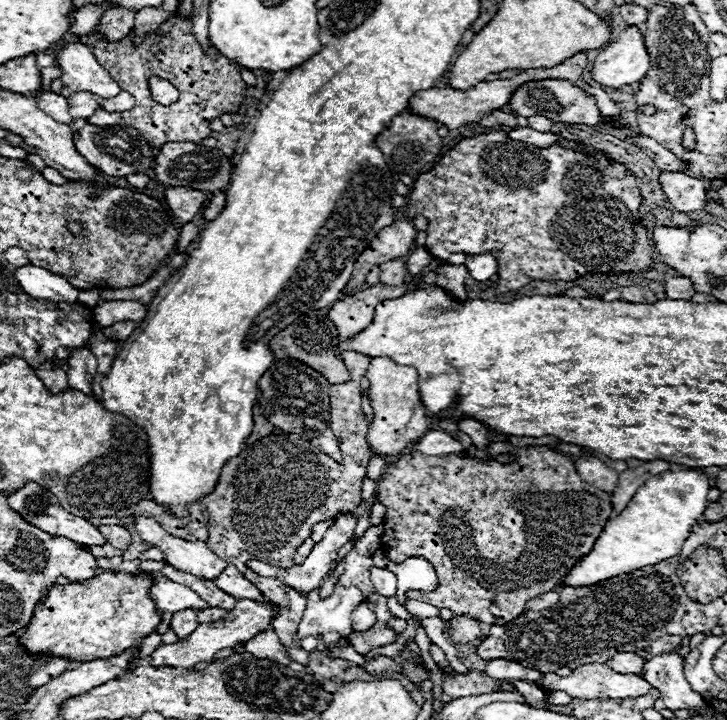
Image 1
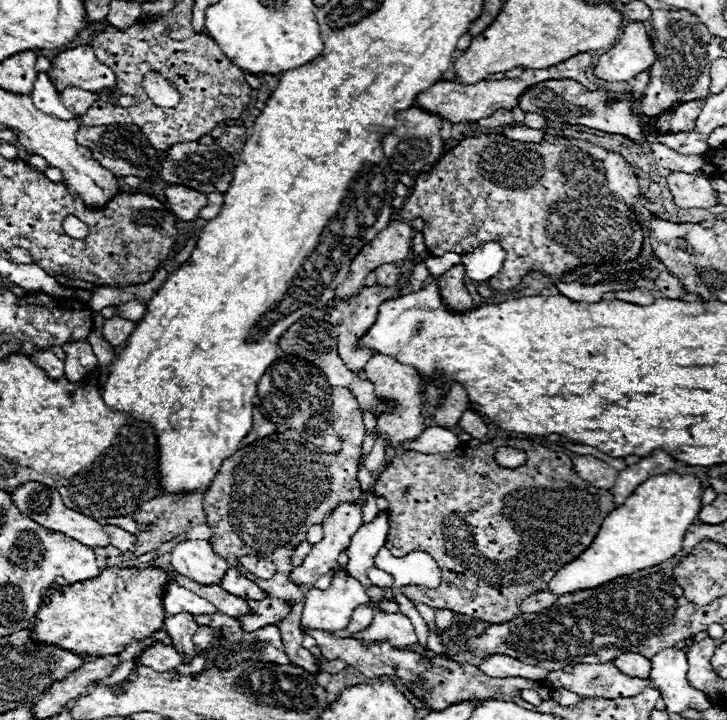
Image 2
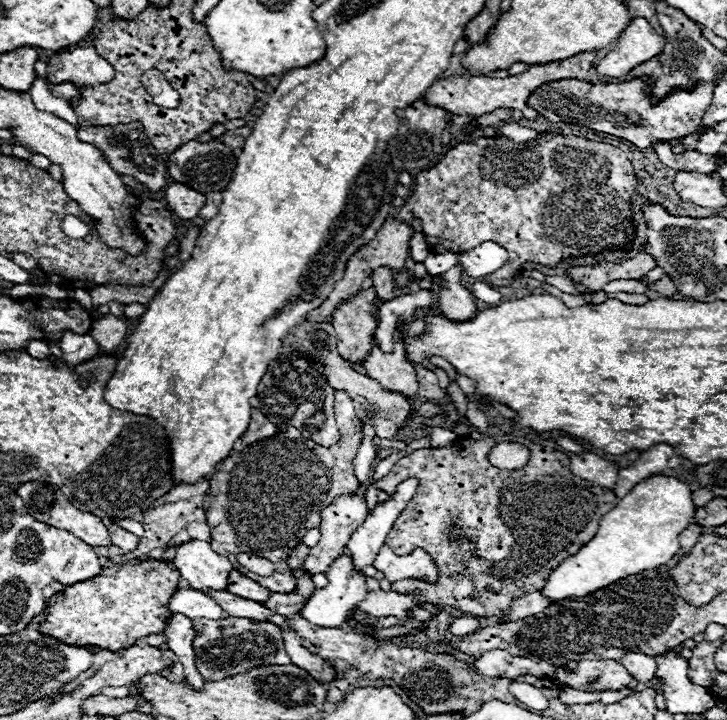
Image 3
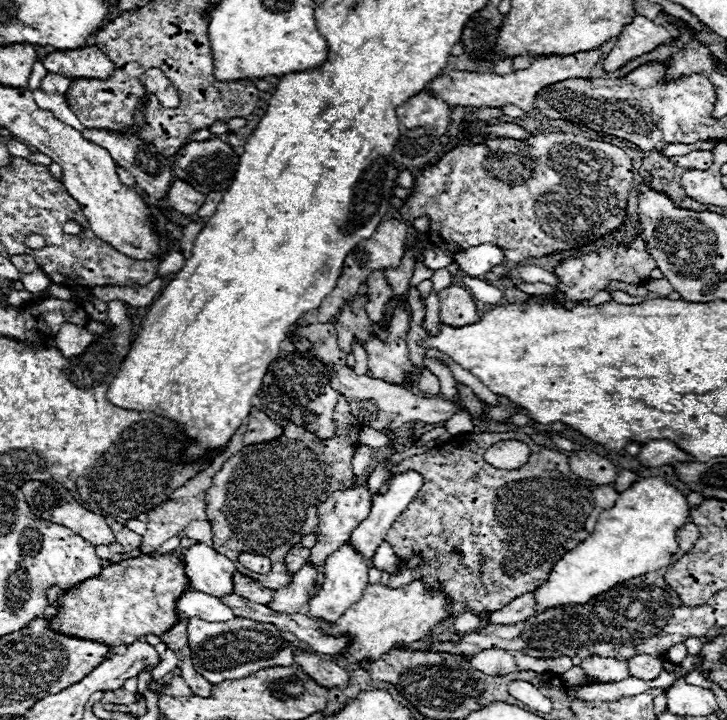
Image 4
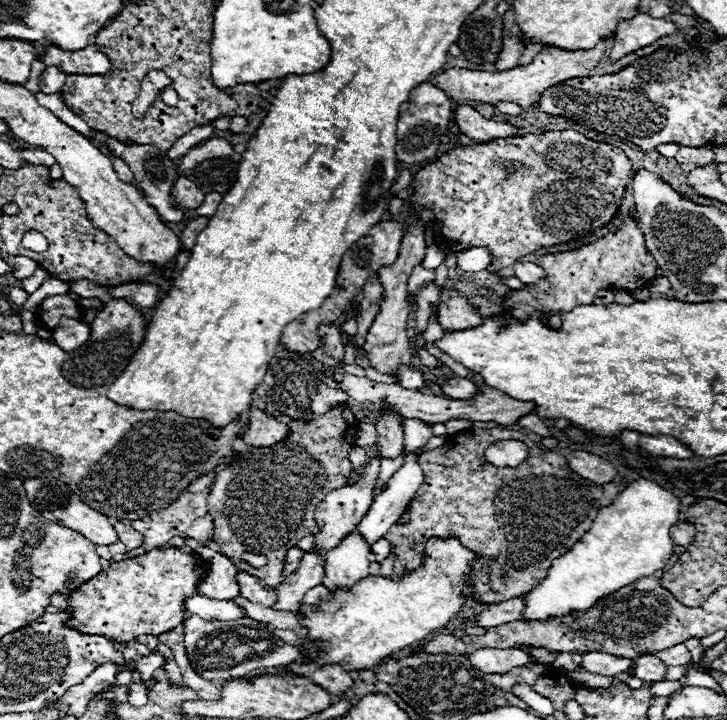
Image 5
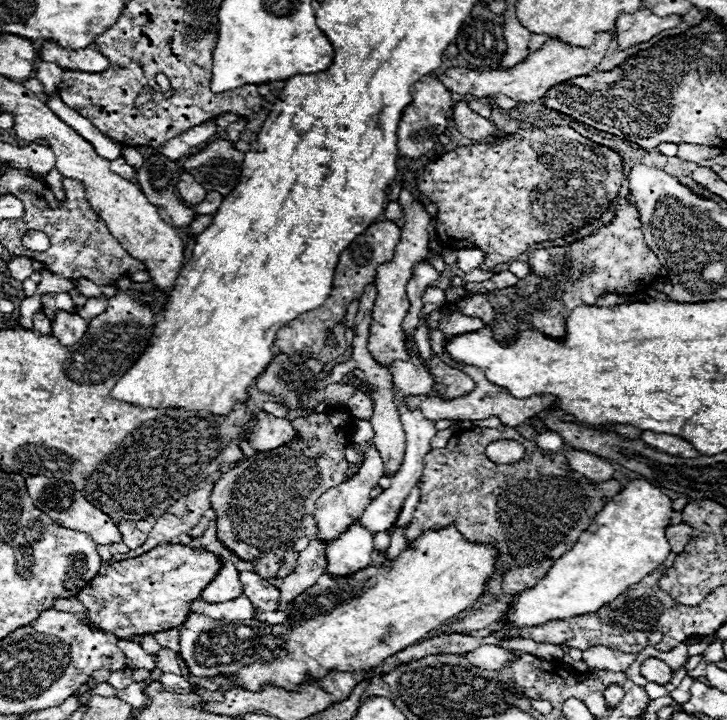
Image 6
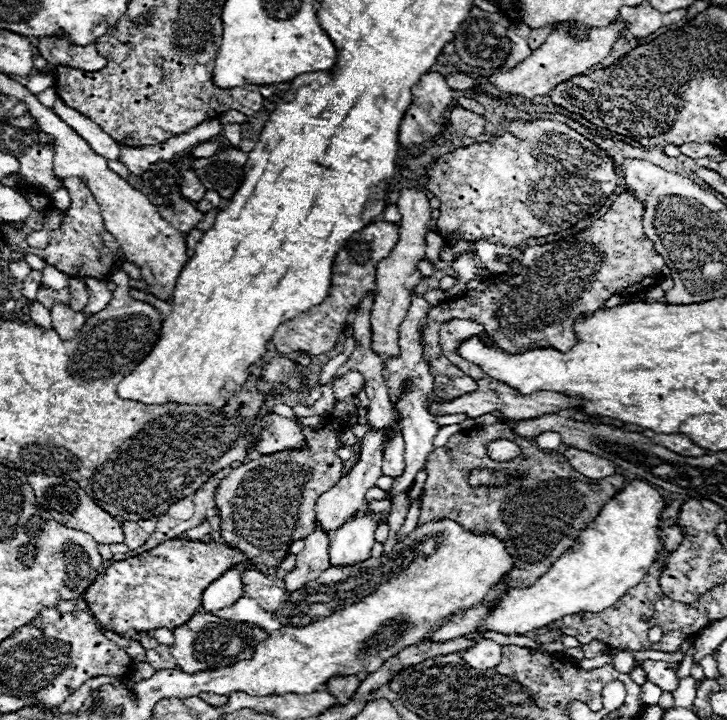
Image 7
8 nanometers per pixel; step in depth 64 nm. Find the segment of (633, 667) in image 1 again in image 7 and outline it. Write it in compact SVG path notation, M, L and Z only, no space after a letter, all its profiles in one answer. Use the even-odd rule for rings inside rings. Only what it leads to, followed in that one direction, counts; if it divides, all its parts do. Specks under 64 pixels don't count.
M644 660L642 670L646 672L648 682L660 686L664 692L674 692L678 688L680 678L676 676L676 670L668 662L654 662L654 660Z

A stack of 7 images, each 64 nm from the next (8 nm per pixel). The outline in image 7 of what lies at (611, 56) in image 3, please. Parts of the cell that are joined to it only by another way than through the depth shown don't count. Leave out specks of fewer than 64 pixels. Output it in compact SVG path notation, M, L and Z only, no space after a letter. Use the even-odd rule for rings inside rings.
M648 2L640 4L640 6L624 6L620 8L620 16L622 20L628 22L628 28L624 30L626 38L644 38L652 32L656 32L660 26L664 24L672 24L676 20L682 20L686 14L686 10L676 10L676 12L656 12Z

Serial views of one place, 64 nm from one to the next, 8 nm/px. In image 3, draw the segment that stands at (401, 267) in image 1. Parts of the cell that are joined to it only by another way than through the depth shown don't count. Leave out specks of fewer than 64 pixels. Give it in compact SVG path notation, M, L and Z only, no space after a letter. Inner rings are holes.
M378 268L374 270L372 274L372 286L376 290L376 304L374 304L374 310L376 310L376 322L378 322L378 306L386 300L392 300L394 298L394 282L392 282L392 268Z

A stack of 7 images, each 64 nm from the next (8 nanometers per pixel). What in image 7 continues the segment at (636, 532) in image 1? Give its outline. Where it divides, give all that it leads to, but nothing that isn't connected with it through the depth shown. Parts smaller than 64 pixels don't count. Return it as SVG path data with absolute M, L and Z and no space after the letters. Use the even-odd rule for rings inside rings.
M634 480L626 484L626 488L608 500L600 514L582 530L574 546L552 562L544 576L528 588L508 590L490 602L488 608L492 612L486 614L484 622L480 622L480 626L472 632L472 640L482 638L486 630L500 632L504 636L520 636L546 628L550 622L556 622L566 614L602 612L610 608L628 588L642 580L662 550L662 542L656 534L660 528L658 516L662 508L662 496L646 482Z

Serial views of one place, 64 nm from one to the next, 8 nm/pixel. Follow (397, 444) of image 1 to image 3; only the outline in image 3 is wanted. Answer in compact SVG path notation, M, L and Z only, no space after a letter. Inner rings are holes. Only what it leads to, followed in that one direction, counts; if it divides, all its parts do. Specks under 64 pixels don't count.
M398 322L398 328L394 332L394 350L390 354L386 354L374 344L366 362L364 362L364 370L370 378L378 380L386 390L402 392L404 396L410 398L412 404L418 400L416 370L406 360L404 324L402 322Z

